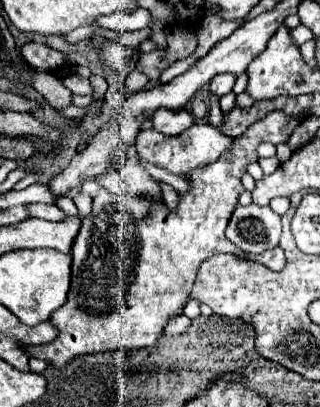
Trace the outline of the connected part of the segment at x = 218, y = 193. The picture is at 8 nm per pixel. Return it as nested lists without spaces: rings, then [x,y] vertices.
[[[277,110],[251,124],[217,162],[185,176],[189,192],[179,194],[179,208],[175,210],[163,202],[153,204],[139,194],[119,198],[99,192],[93,198],[93,212],[83,218],[71,246],[73,262],[67,302],[49,318],[55,322],[59,336],[47,346],[29,348],[29,354],[45,358],[53,366],[65,366],[79,354],[107,352],[121,346],[153,346],[169,316],[181,314],[189,300],[191,282],[195,282],[195,270],[199,270],[203,258],[221,252],[246,255],[225,238],[225,226],[239,194],[245,190],[241,174],[249,162],[257,160],[255,148],[259,142],[287,142],[301,122]]]

